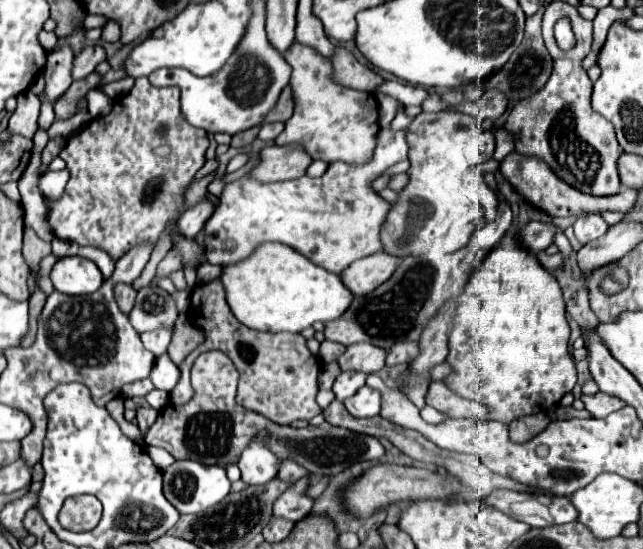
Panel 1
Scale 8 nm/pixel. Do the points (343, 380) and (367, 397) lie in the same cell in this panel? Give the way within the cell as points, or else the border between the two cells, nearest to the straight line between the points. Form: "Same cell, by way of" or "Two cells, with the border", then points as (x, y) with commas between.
Two cells, with the border (344, 403), (365, 385)

